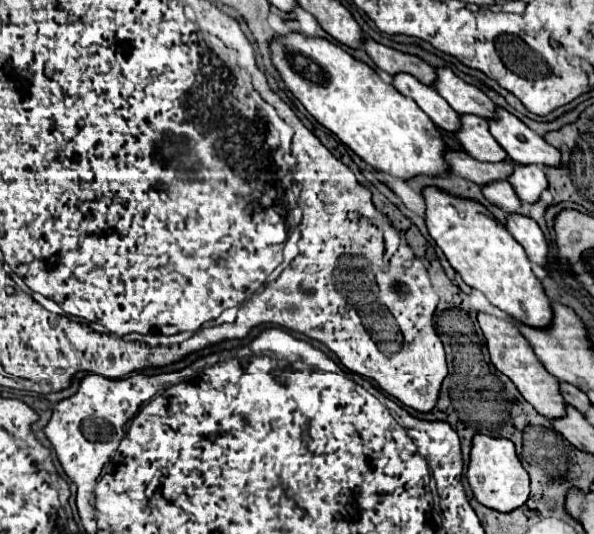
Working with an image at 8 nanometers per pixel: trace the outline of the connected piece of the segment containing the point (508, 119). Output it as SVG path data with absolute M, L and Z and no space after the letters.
M498 107L498 123L488 123L492 137L504 147L508 157L518 163L542 163L542 165L558 165L560 151L548 145L538 133L530 131L516 115L508 113L504 107Z

